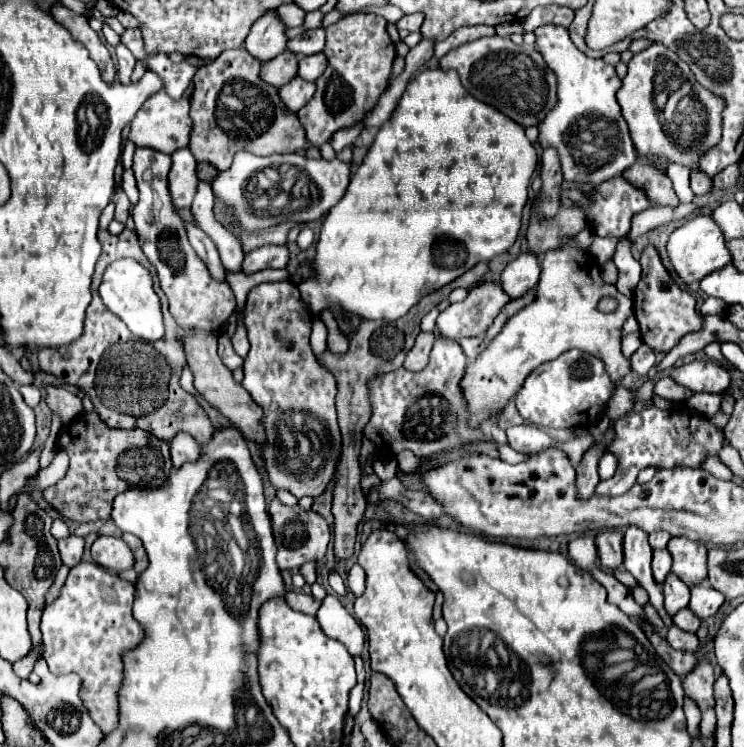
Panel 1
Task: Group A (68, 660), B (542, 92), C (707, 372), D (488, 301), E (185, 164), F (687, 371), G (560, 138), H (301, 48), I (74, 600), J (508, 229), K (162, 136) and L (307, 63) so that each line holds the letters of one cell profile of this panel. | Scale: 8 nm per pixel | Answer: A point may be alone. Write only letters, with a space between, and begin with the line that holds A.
A I
B
C F
D
E
G
H
J
K
L

